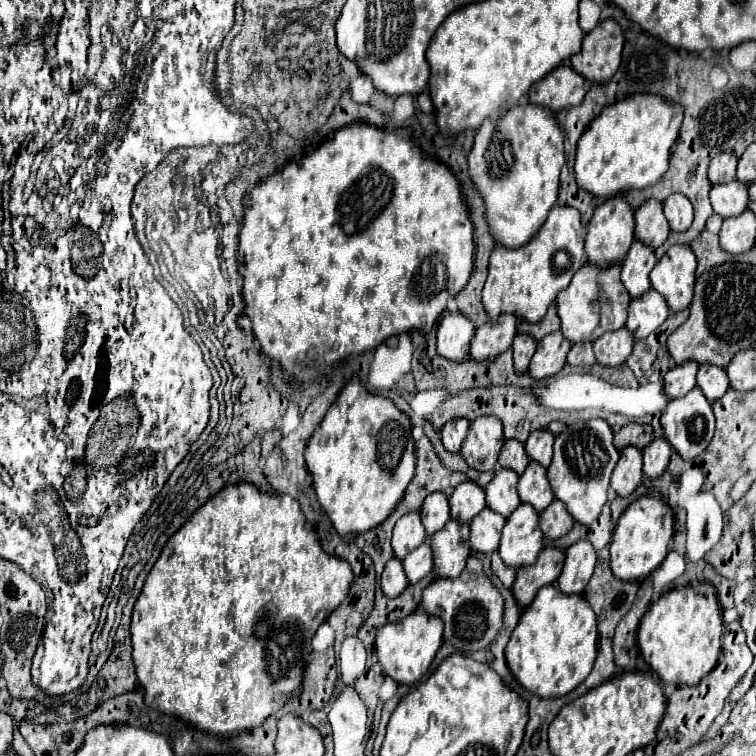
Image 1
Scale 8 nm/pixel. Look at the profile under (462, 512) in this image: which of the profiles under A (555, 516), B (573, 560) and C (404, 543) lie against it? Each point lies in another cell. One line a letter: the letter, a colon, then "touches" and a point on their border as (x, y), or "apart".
A: apart
B: apart
C: apart

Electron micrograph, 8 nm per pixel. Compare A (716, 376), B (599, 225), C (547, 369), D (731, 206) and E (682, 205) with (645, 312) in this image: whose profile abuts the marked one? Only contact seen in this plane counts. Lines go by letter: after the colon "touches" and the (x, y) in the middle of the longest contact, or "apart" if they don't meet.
A: apart
B: apart
C: apart
D: apart
E: apart

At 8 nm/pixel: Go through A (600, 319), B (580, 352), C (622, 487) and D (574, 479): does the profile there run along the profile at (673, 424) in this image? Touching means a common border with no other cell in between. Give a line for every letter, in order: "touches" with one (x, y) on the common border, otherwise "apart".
A: apart
B: apart
C: apart
D: apart

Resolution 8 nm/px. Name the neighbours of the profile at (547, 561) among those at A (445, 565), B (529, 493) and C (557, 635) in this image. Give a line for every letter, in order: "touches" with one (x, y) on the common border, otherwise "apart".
A: apart
B: apart
C: touches (536, 591)

